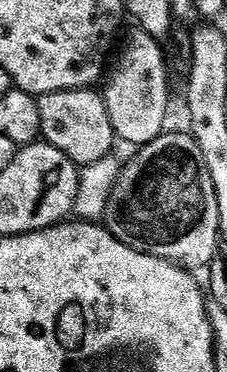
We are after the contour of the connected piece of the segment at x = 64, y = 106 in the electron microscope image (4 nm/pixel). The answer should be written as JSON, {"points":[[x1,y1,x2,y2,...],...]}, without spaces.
{"points":[[75,89,65,93,48,93,40,102,40,136,58,151,76,162,77,166,93,165,113,152,112,144,118,138,110,123,108,108,103,96,92,89]]}

